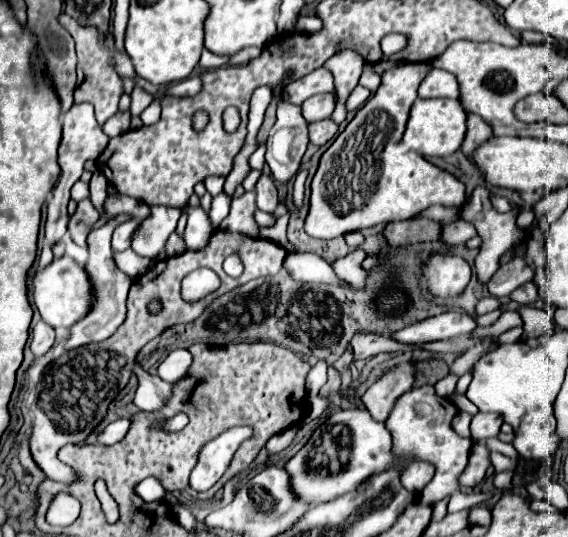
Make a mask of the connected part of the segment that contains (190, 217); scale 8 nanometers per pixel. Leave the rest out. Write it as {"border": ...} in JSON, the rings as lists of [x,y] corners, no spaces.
{"border":[[[184,204],[180,208],[186,214],[186,232],[184,232],[184,242],[186,242],[186,250],[200,250],[204,248],[204,244],[208,244],[208,236],[212,236],[212,232],[216,228],[212,228],[212,224],[208,224],[208,216],[200,206],[190,206]]]}

